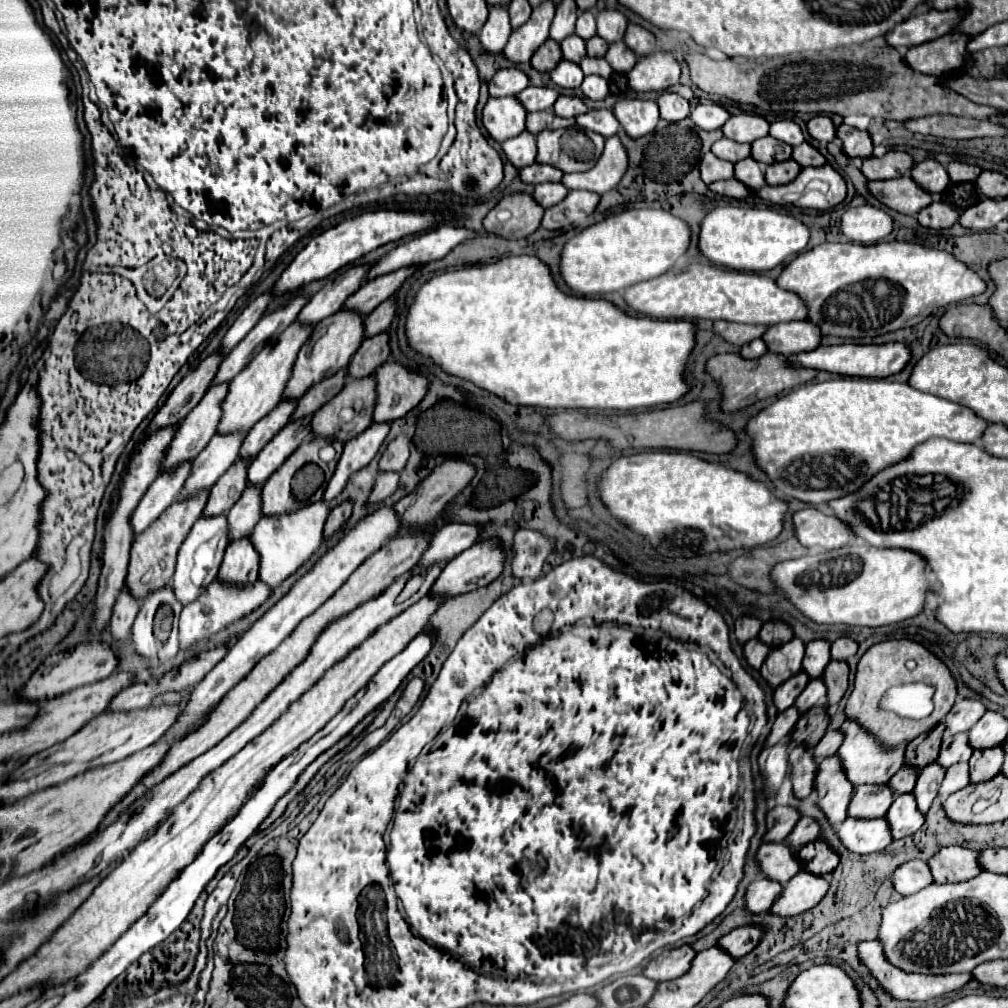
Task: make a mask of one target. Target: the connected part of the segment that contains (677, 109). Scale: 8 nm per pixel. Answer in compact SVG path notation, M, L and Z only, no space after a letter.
M666 91L658 97L658 107L660 107L660 117L670 123L680 121L690 113L688 101L684 97L680 97L678 93L670 93L670 91Z

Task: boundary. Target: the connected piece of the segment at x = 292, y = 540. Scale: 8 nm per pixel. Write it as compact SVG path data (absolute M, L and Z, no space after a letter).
M324 499L316 503L306 503L296 511L290 513L280 513L280 515L264 515L254 531L254 547L258 547L258 553L262 555L262 567L258 577L272 589L280 581L284 581L288 575L292 575L322 543L322 533L324 533L324 523L328 517L328 503Z

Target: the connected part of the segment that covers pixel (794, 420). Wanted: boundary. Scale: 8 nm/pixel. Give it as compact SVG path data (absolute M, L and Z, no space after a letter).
M842 377L824 383L810 383L776 399L760 411L750 423L748 433L754 437L754 453L758 465L766 471L770 485L786 495L806 503L824 505L826 501L842 499L858 491L866 481L886 467L908 459L916 445L930 437L946 437L960 443L980 443L990 423L978 417L972 409L948 399L922 393L908 383L866 377Z

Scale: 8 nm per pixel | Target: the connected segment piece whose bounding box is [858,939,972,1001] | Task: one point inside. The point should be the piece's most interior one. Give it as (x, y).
(907, 986)

